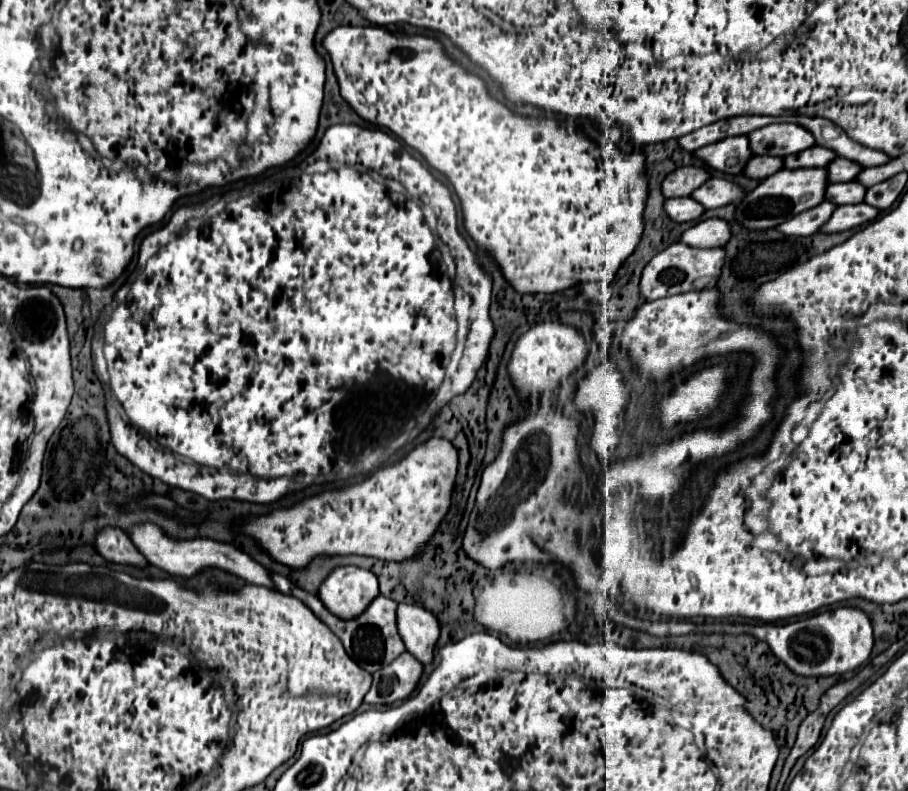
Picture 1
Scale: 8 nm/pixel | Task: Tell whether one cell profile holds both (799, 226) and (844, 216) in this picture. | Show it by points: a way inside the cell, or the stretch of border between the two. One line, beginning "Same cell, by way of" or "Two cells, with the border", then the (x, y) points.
Two cells, with the border (820, 232), (820, 229), (832, 218), (833, 212), (836, 210), (837, 206)

